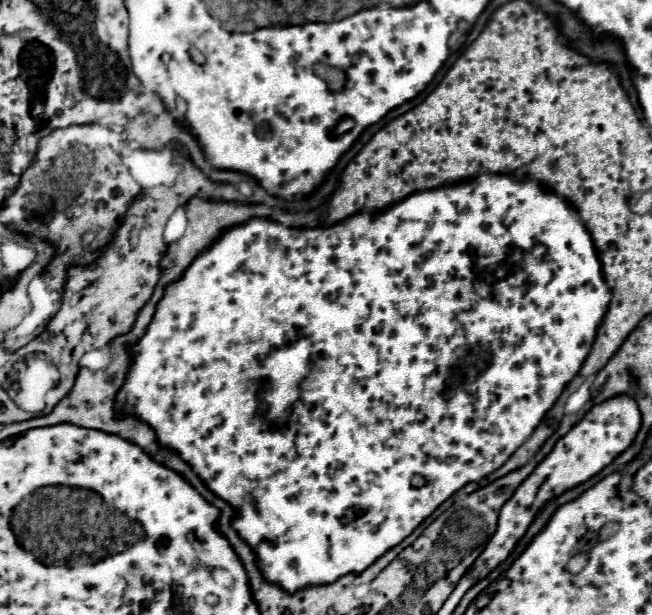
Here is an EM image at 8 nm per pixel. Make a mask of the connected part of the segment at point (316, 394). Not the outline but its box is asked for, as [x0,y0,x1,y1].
[116,172,612,594]

